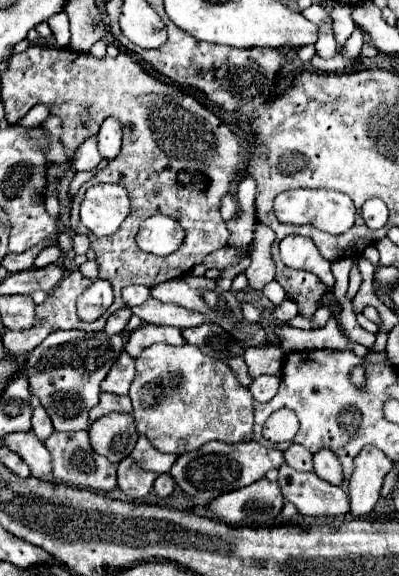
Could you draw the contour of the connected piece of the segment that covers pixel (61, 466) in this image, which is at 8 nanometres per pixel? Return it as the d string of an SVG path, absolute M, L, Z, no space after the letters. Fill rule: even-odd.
M87 430L81 432L53 432L45 442L45 448L51 452L51 474L57 482L75 486L75 488L87 488L95 492L111 492L117 488L117 466L111 464L107 458L93 452Z

